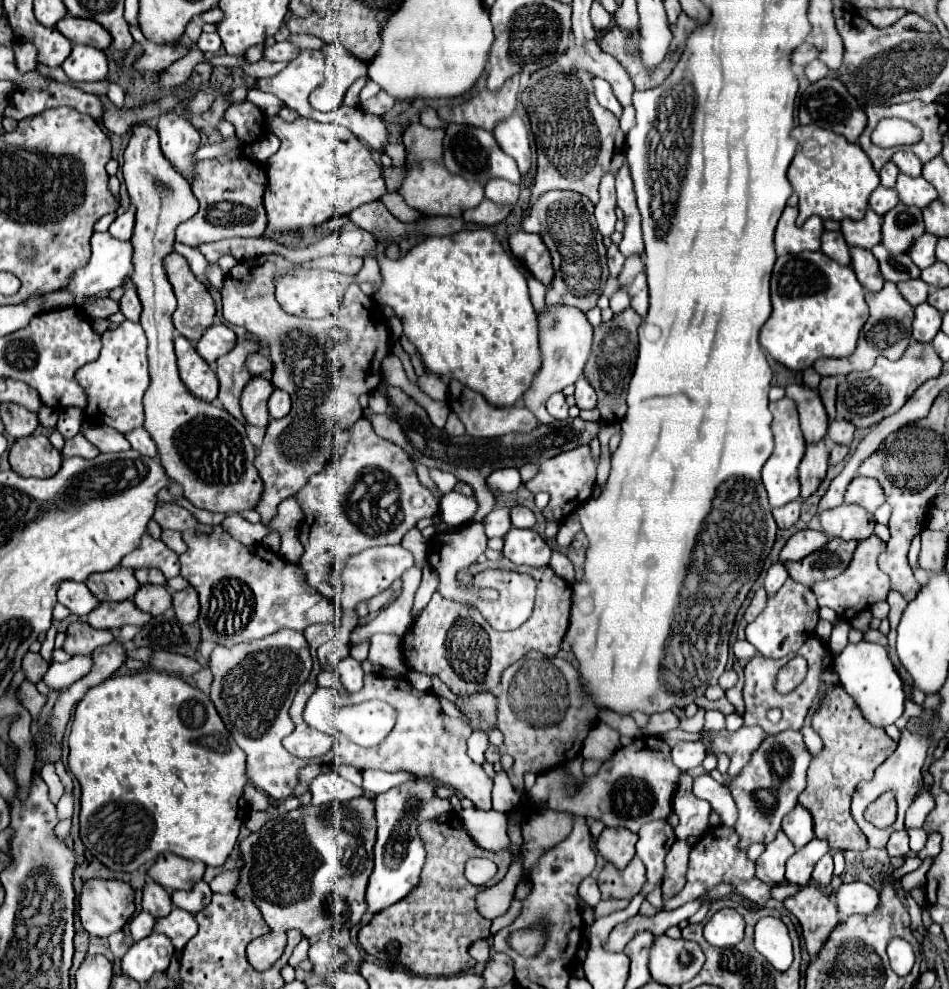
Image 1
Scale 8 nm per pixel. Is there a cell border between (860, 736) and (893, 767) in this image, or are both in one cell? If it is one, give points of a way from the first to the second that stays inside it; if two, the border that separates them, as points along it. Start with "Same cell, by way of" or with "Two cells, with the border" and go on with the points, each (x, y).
Two cells, with the border (851, 803), (858, 784), (871, 780), (874, 777), (877, 767), (882, 765), (883, 761), (893, 754), (893, 751), (898, 747), (898, 742)

